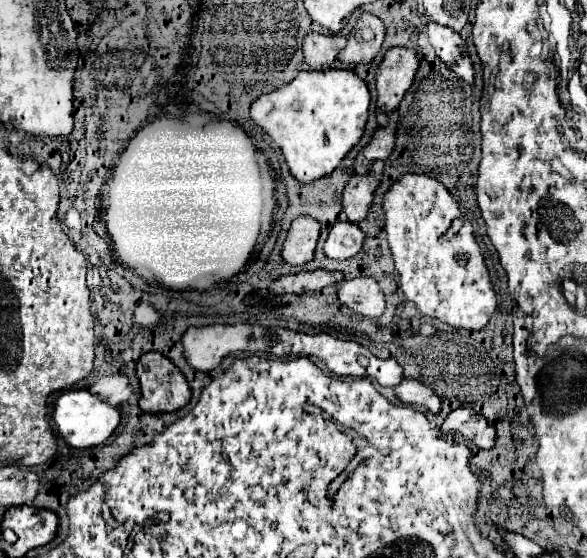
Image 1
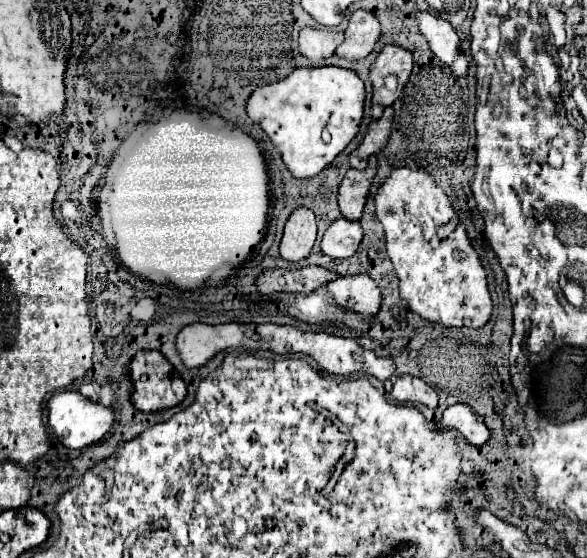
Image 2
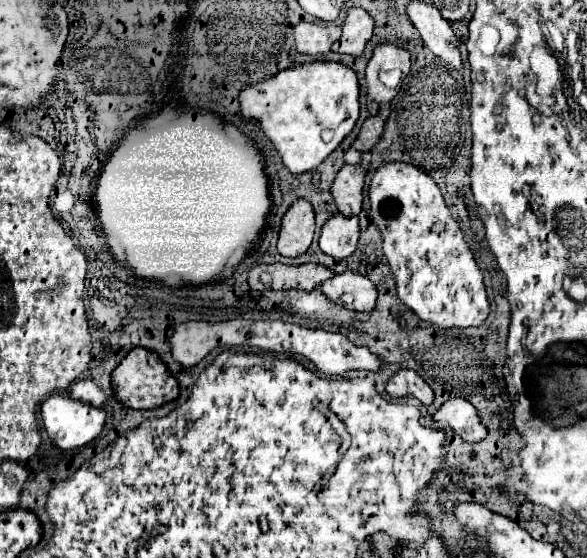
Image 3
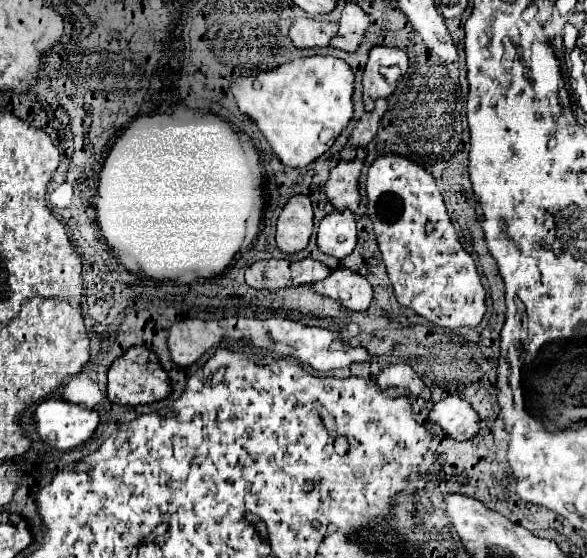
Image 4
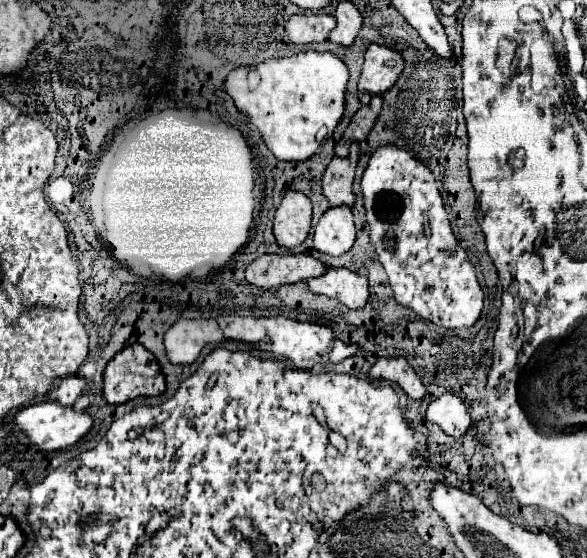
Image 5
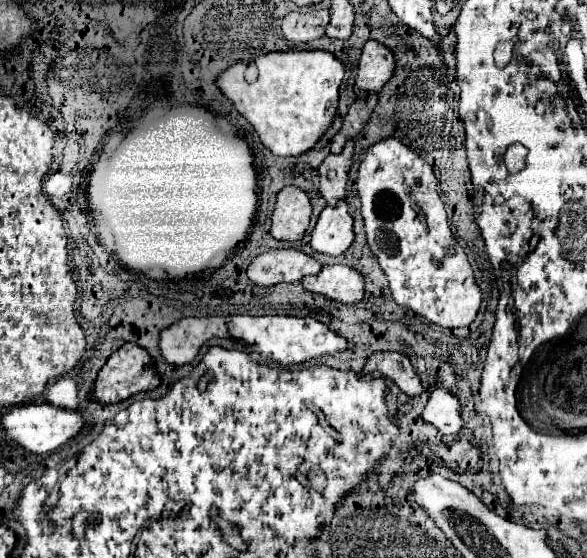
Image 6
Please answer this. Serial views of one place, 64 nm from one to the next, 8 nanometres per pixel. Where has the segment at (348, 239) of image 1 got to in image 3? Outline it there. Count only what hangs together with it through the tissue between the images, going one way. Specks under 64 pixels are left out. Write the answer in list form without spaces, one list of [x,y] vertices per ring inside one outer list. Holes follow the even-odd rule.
[[[342,214],[332,216],[320,234],[320,250],[328,256],[332,256],[334,260],[342,260],[348,258],[358,244],[358,236],[360,236],[360,228],[358,228],[358,218],[346,218]]]

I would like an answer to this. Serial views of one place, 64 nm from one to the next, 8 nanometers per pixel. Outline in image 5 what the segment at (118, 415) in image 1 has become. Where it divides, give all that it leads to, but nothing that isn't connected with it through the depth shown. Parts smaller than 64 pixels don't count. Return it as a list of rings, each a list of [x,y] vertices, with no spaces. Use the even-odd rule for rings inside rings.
[[[46,400],[34,406],[28,406],[16,414],[16,426],[30,438],[32,444],[36,444],[42,450],[62,450],[68,446],[74,446],[94,424],[92,416],[88,412],[76,412],[70,406],[62,406],[54,400]]]

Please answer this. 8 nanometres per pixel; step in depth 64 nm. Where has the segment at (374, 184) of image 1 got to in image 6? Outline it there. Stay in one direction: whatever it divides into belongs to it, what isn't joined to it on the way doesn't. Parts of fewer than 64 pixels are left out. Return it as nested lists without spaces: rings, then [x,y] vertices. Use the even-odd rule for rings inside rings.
[[[346,142],[342,154],[330,154],[318,174],[320,174],[320,194],[328,200],[328,206],[334,206],[338,200],[346,198],[346,182],[348,182],[348,172],[352,166],[352,152],[354,152],[354,142]]]

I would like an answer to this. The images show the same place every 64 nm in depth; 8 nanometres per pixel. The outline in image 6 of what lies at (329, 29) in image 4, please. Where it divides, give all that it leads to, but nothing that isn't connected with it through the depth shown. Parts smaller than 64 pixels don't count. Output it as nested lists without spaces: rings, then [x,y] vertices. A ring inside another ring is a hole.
[[[328,10],[318,12],[290,12],[282,22],[284,38],[298,44],[298,42],[310,42],[324,36],[324,30],[330,22]]]

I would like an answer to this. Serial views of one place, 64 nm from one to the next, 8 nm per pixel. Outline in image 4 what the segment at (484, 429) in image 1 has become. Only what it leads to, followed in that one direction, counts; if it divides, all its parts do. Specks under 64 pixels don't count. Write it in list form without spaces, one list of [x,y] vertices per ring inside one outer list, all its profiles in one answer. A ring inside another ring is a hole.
[[[448,396],[438,402],[430,412],[430,420],[440,424],[448,436],[456,440],[472,440],[480,432],[478,414],[466,400],[458,396]]]

